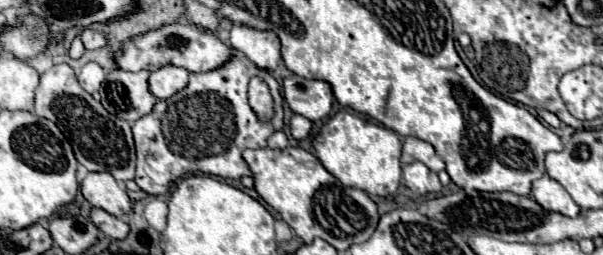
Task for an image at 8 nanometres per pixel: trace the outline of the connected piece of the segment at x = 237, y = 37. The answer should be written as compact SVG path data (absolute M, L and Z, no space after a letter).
M235 24L231 28L229 44L245 54L257 68L273 72L281 60L279 38L271 30L257 30L245 24Z

